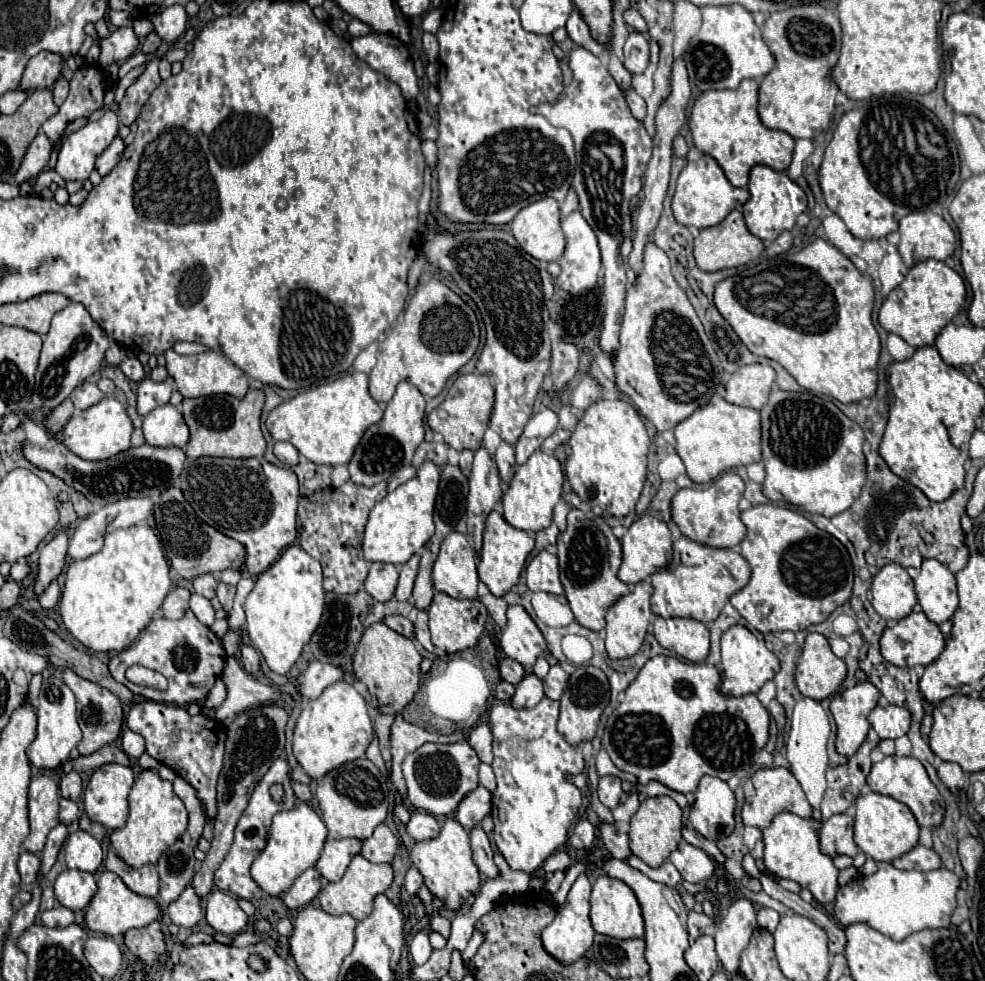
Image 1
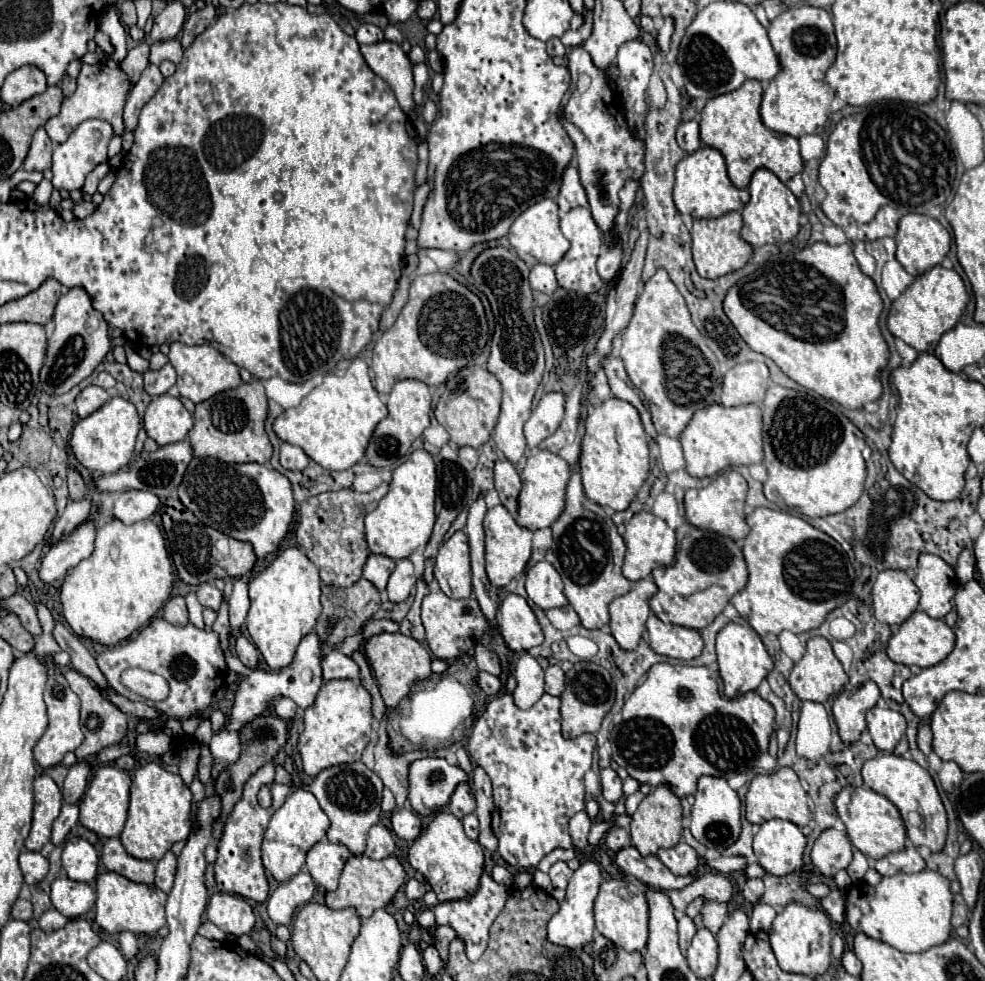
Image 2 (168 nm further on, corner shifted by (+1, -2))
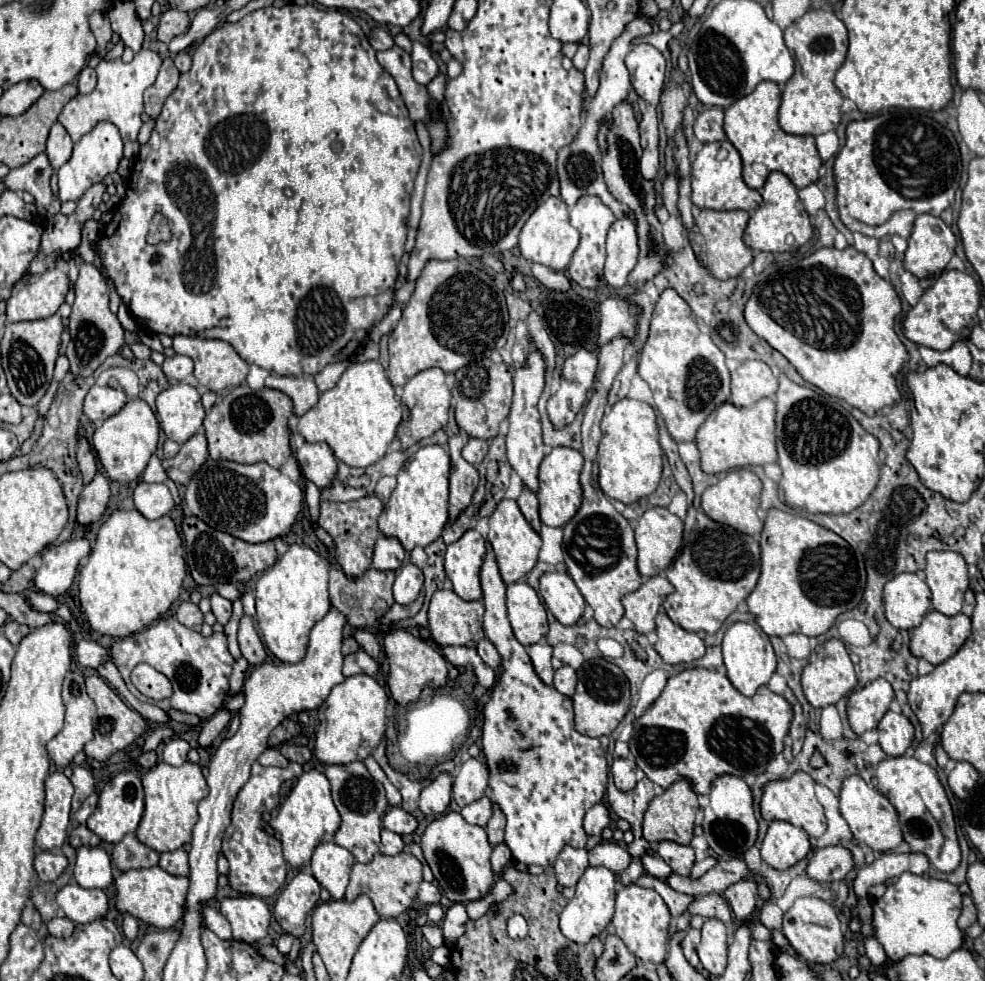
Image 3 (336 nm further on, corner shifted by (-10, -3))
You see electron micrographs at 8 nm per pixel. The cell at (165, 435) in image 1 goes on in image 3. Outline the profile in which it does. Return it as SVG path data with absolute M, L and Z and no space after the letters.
M172 383L156 397L156 411L162 421L162 431L176 443L186 443L204 421L200 393L184 383Z

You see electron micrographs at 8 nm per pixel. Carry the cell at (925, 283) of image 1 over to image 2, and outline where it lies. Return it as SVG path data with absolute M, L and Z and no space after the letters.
M935 266L925 274L917 276L915 282L897 300L893 300L891 310L887 314L887 328L895 338L901 338L917 352L933 352L939 338L957 324L967 302L969 294L961 276L955 270Z

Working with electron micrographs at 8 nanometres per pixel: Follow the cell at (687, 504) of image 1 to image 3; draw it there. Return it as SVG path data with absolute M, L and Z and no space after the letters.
M736 469L704 491L702 511L718 523L726 523L748 535L758 535L762 531L762 521L756 515L756 509L760 505L760 493L762 493L762 481L758 479L758 475L752 473L750 469Z

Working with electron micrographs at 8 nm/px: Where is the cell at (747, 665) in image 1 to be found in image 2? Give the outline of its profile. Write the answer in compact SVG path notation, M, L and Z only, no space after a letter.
M729 622L717 634L717 662L719 662L719 674L723 680L727 698L737 698L737 696L743 696L745 692L757 690L759 684L773 670L773 660L767 654L761 638L755 632L751 632L749 628L735 624L735 622Z

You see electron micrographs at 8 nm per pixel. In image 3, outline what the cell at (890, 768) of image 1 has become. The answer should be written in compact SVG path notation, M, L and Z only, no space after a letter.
M886 757L878 765L878 769L876 769L876 787L878 787L878 791L884 797L888 797L888 801L898 811L898 819L900 819L900 827L902 827L902 837L910 845L910 851L926 855L928 861L938 871L952 873L960 865L960 847L958 847L958 837L956 837L956 825L954 825L952 807L950 807L950 801L946 797L944 787L938 781L936 771L930 765L918 761L916 757Z

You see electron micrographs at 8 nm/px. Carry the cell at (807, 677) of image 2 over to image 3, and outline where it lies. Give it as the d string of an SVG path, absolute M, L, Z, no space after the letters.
M830 639L816 649L816 657L802 671L802 689L812 707L826 707L838 703L856 687L856 671L850 655L840 639Z

